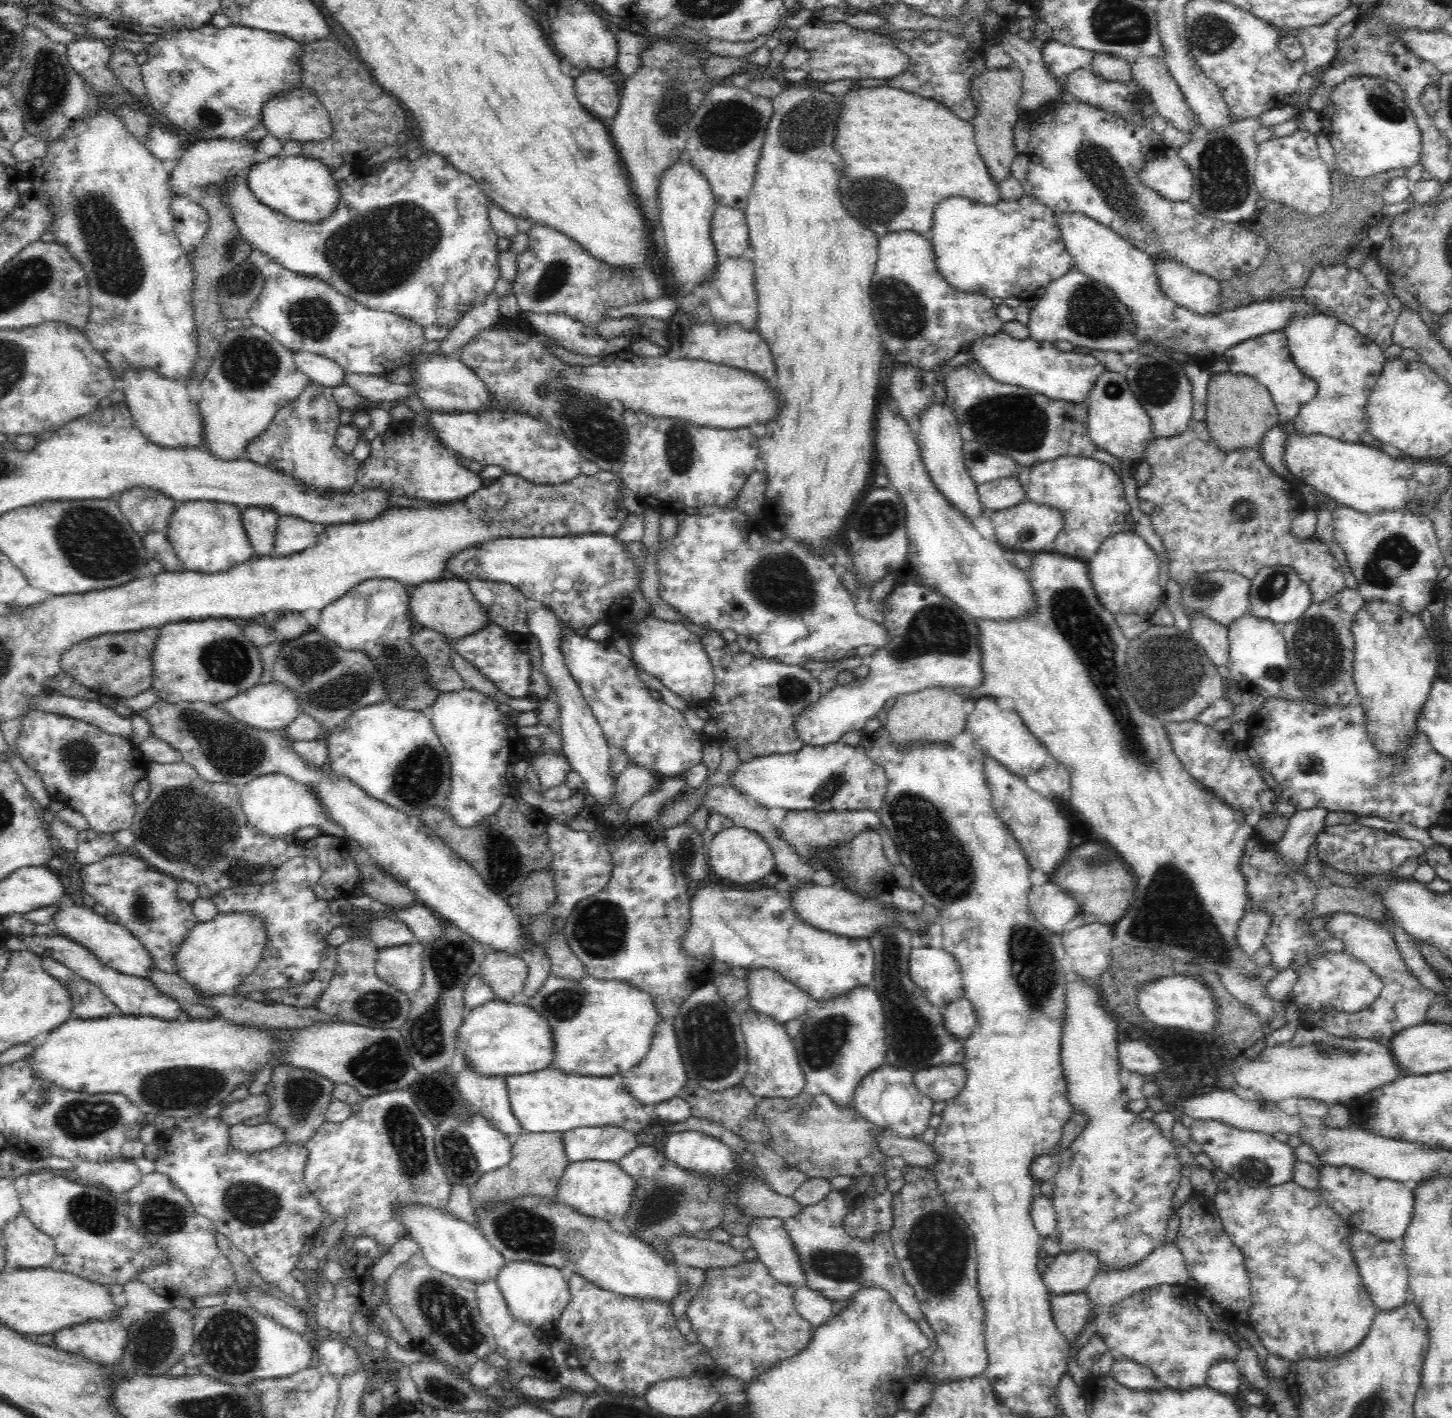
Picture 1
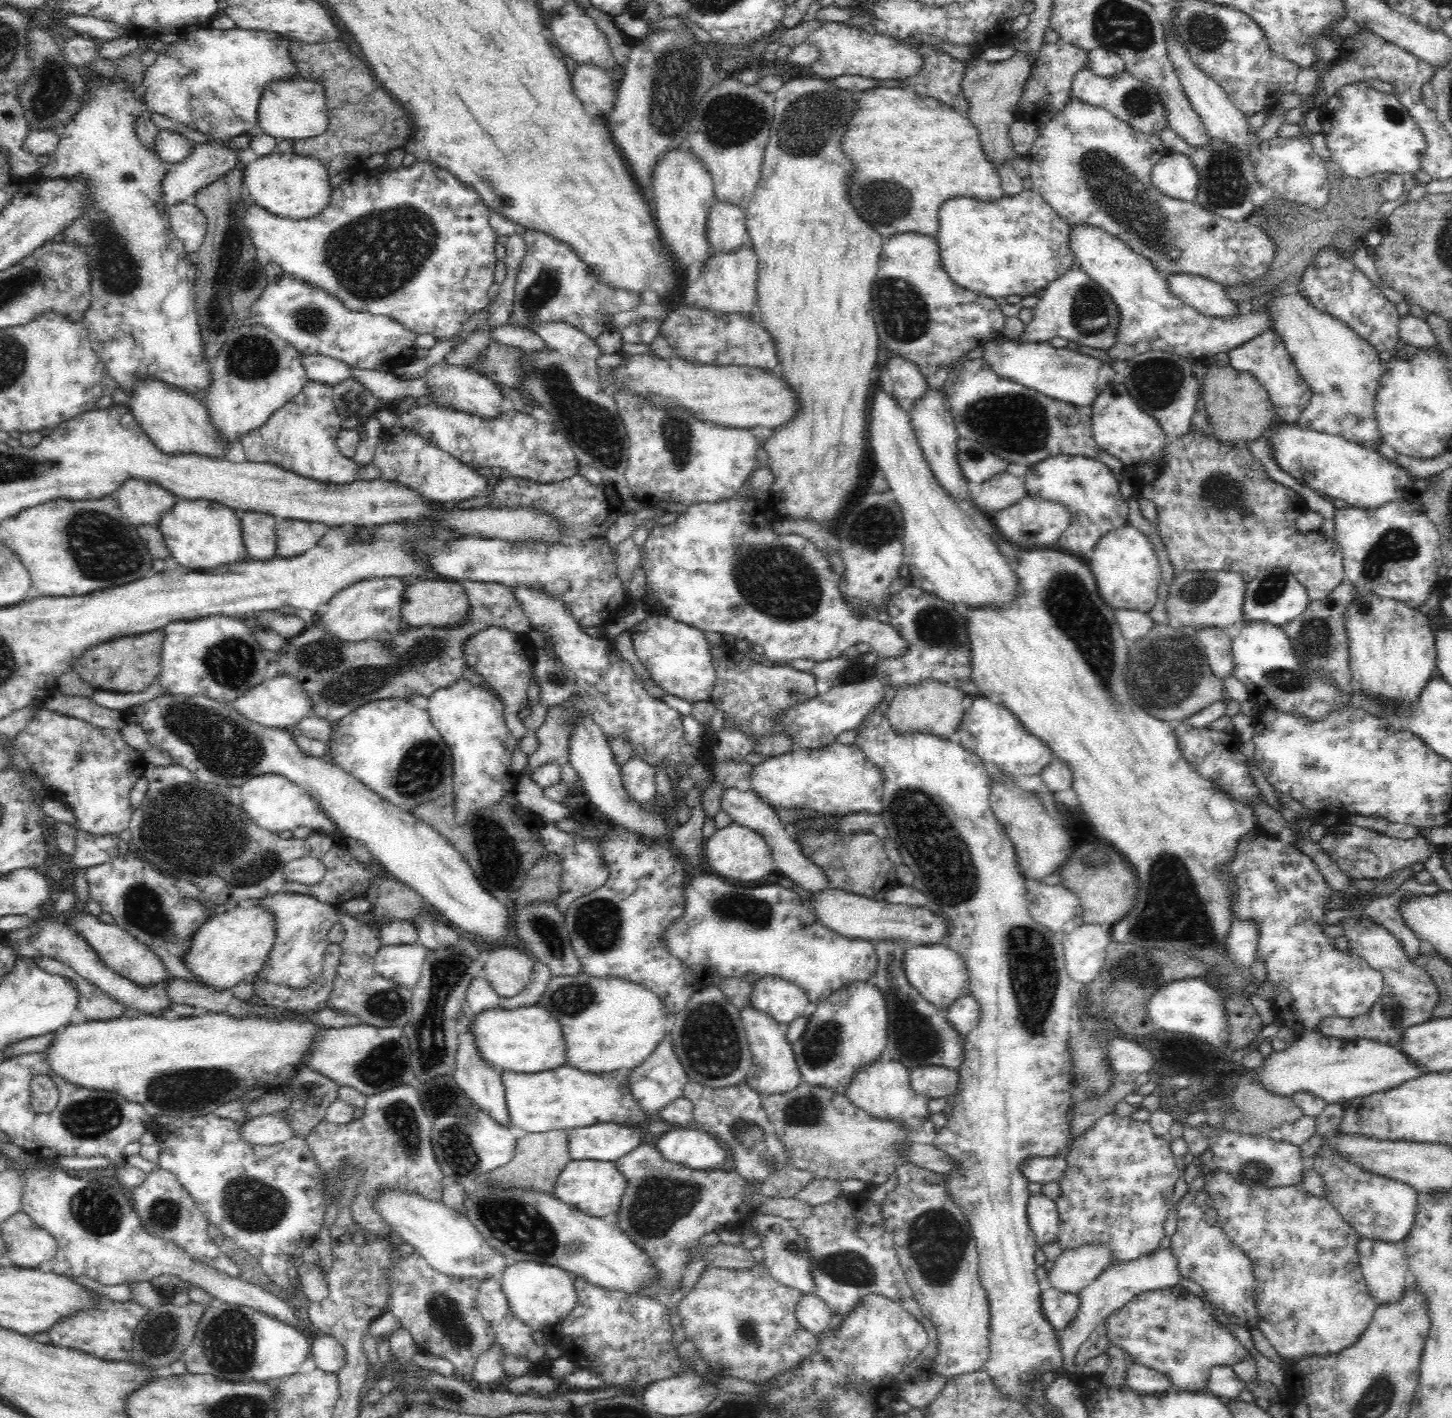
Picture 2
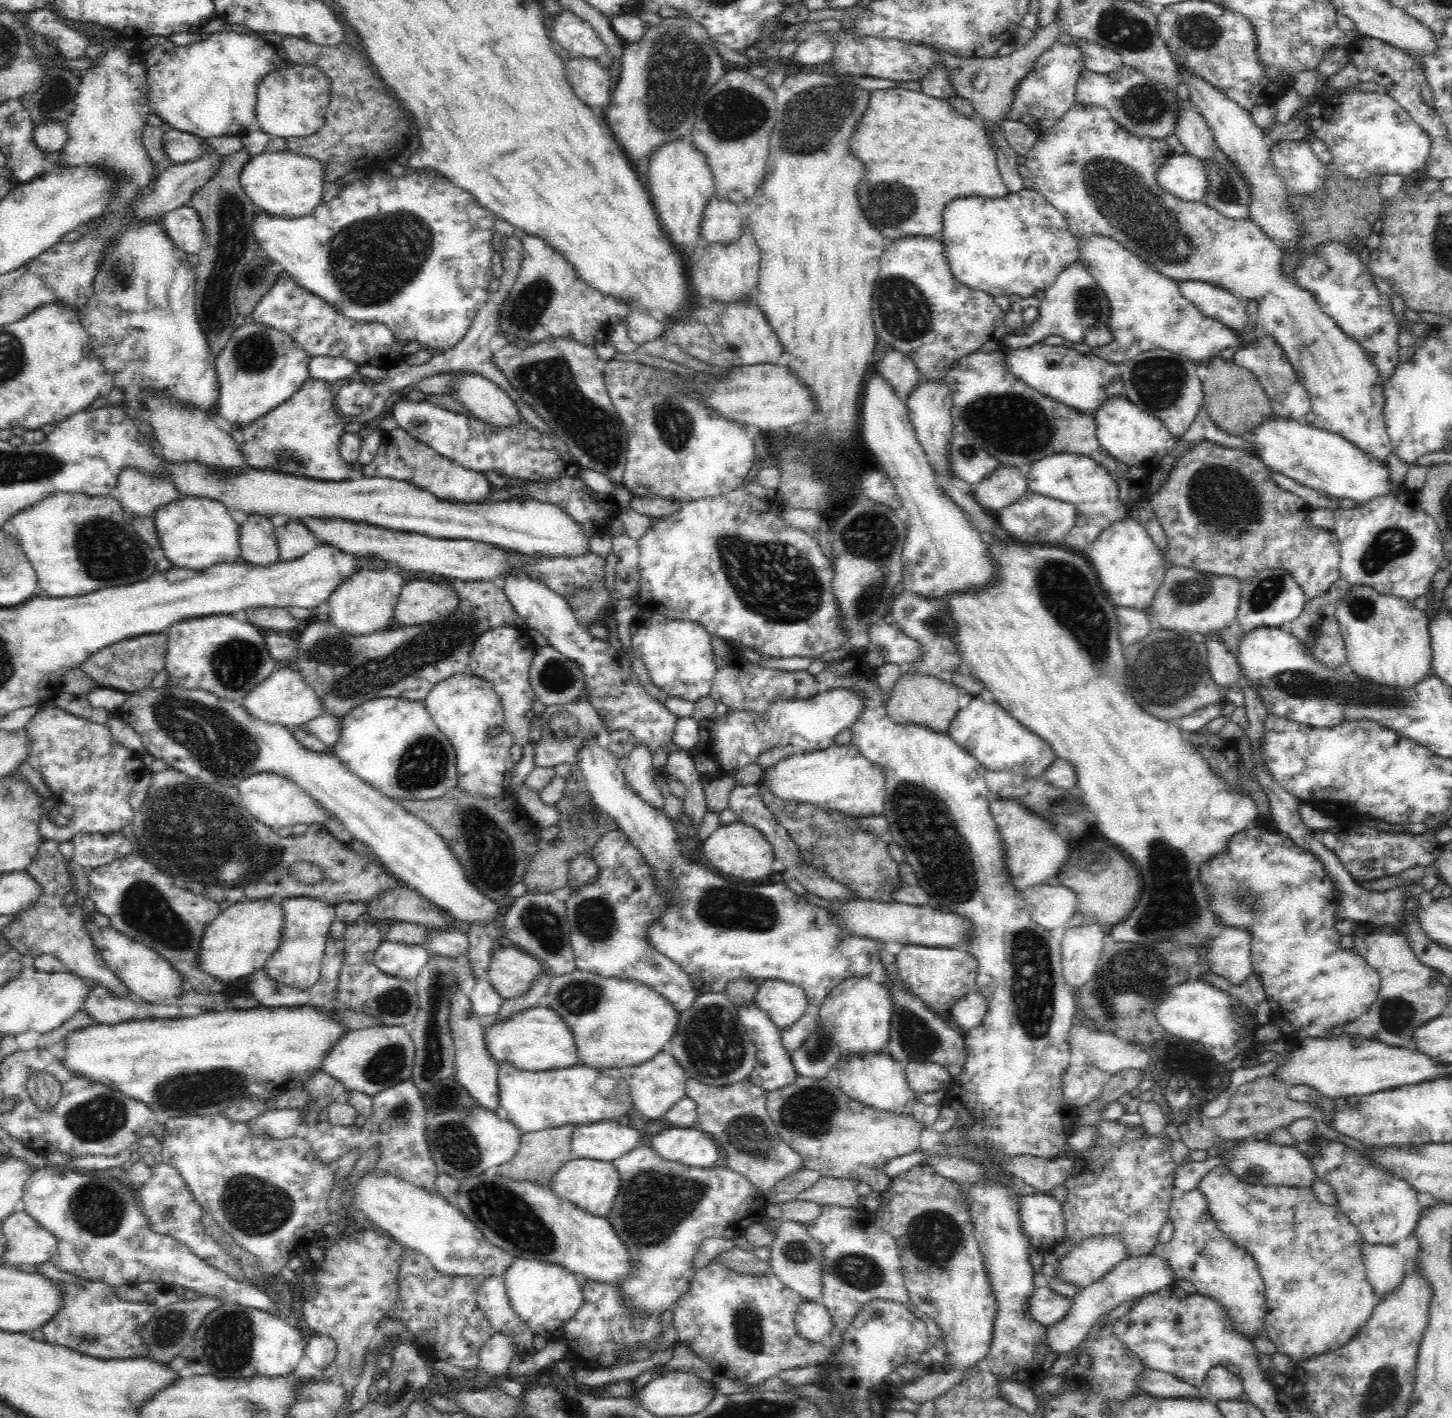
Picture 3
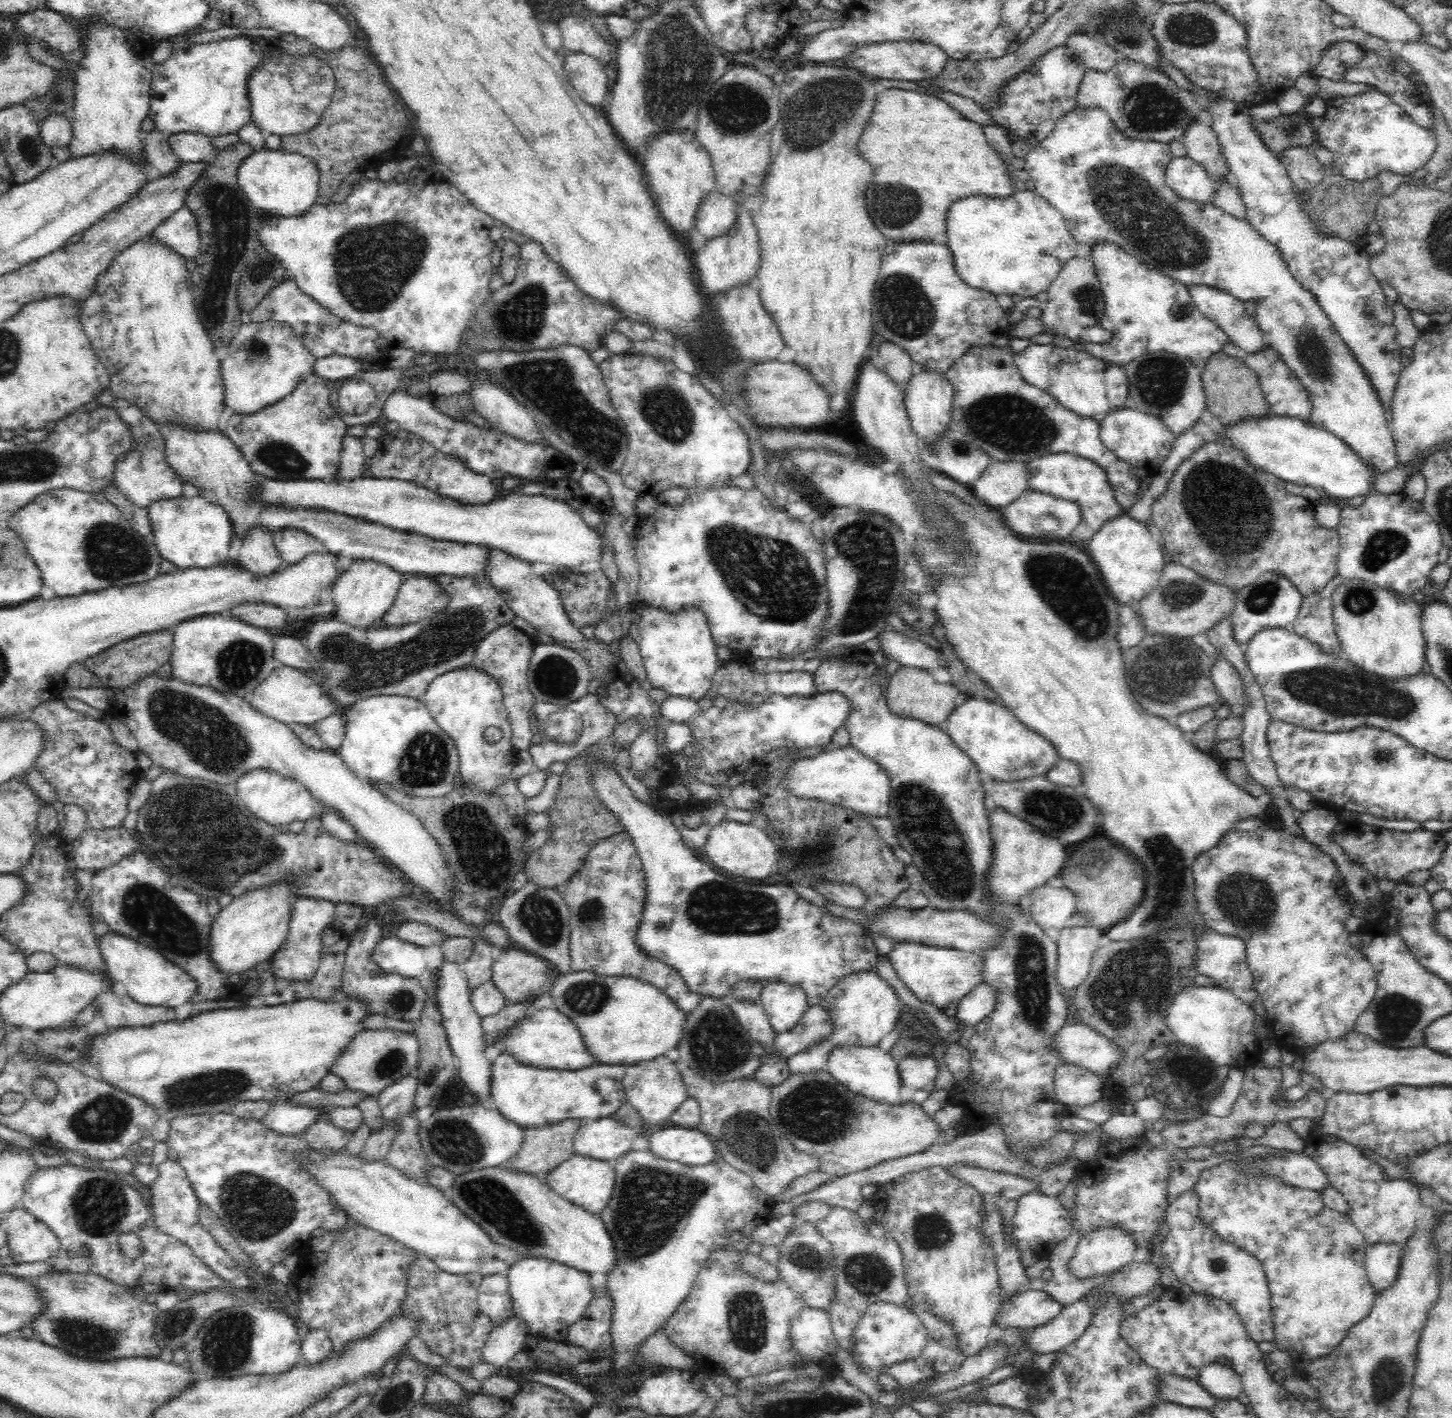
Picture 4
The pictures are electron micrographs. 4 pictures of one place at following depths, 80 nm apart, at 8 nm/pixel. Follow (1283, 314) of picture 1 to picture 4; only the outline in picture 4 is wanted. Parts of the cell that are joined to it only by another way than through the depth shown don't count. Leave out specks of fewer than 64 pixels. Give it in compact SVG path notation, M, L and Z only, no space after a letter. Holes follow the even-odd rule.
M1094 242L1089 255L1106 302L1100 328L1113 336L1110 343L1086 343L1084 350L1088 354L1114 365L1126 366L1141 354L1166 351L1188 358L1202 370L1211 356L1232 342L1218 324L1198 311L1185 284L1152 270L1114 242Z

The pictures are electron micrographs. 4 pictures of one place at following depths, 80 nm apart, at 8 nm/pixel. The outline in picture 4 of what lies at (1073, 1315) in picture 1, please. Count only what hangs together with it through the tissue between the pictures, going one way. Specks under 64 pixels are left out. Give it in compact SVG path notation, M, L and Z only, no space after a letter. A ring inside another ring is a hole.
M1026 1290L1016 1294L1010 1302L1001 1304L995 1325L1006 1329L1018 1327L1035 1329L1052 1322L1066 1305L1048 1297L1044 1290Z

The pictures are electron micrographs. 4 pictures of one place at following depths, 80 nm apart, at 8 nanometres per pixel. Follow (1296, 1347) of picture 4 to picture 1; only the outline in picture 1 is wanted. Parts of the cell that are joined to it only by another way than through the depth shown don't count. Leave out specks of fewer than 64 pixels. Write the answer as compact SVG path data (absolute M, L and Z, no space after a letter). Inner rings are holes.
M1220 1176L1217 1181L1217 1193L1214 1201L1225 1231L1229 1234L1232 1242L1240 1249L1240 1252L1242 1252L1250 1281L1252 1305L1249 1308L1249 1318L1260 1342L1262 1342L1262 1346L1268 1350L1268 1354L1274 1354L1284 1358L1284 1360L1289 1360L1292 1364L1304 1359L1312 1359L1312 1361L1337 1359L1354 1350L1368 1336L1377 1310L1366 1293L1366 1288L1359 1276L1355 1259L1350 1252L1348 1236L1350 1236L1351 1228L1340 1218L1339 1214L1336 1214L1336 1211L1331 1206L1328 1206L1318 1189L1304 1188L1293 1180L1278 1186L1250 1187L1246 1183L1240 1183L1232 1179L1232 1177L1224 1180Z

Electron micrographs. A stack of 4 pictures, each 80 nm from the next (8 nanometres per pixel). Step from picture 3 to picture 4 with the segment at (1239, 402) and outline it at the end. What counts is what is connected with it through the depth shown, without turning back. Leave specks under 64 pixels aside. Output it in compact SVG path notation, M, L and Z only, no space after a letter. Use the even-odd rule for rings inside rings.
M1222 351L1211 356L1206 364L1204 374L1202 374L1201 381L1204 385L1206 410L1208 410L1212 416L1216 416L1226 430L1228 430L1227 428L1229 426L1238 424L1239 422L1261 419L1271 415L1271 408L1269 407L1265 394L1259 385L1259 380L1256 377L1256 374L1244 366L1240 360L1240 356L1228 356L1222 353Z

